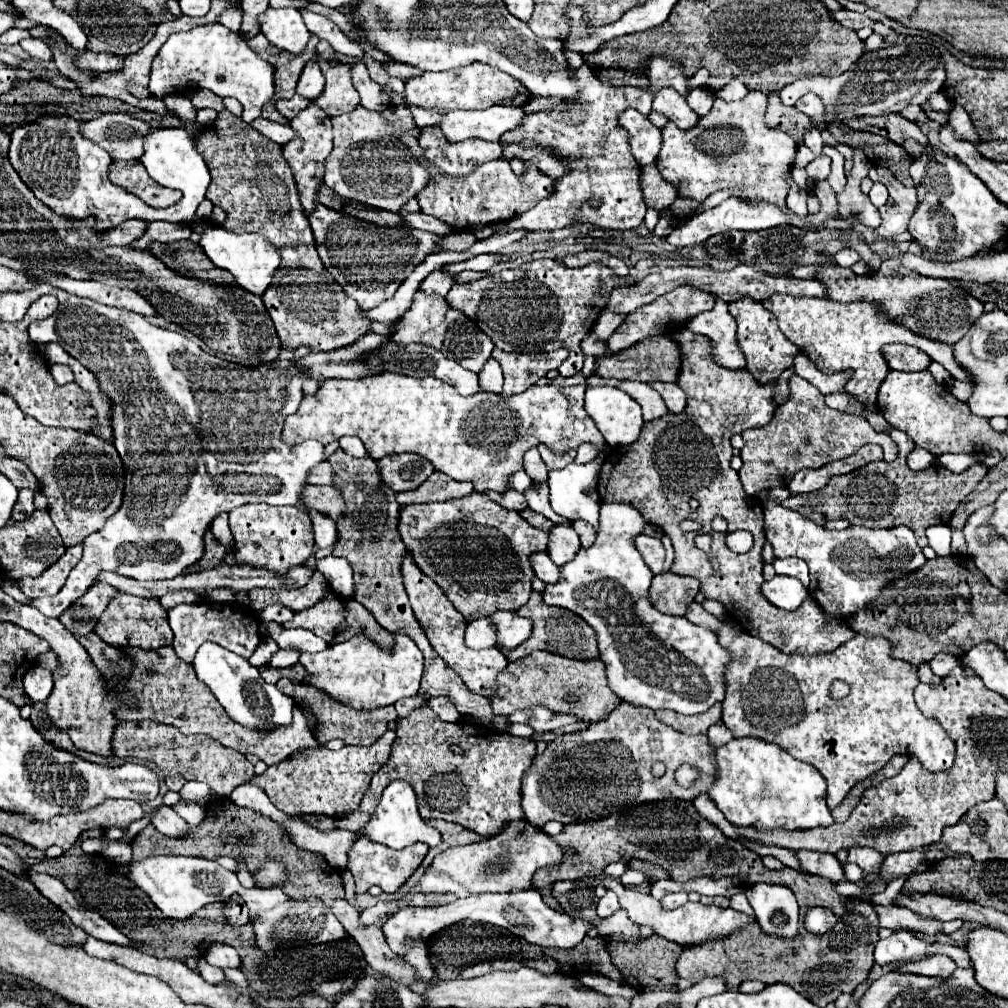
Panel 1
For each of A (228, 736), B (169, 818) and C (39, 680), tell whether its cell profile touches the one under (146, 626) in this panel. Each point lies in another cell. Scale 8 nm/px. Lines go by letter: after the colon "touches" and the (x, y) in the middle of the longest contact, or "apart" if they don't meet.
A: touches (145, 649)
B: apart
C: apart

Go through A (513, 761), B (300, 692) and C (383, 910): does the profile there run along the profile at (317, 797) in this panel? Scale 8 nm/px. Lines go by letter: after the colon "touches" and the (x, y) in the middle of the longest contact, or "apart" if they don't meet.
A: touches (371, 779)
B: touches (370, 744)
C: apart

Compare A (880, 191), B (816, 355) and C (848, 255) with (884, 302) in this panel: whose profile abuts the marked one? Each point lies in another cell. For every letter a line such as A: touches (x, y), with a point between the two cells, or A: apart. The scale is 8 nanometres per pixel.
A: apart
B: touches (890, 317)
C: touches (841, 265)

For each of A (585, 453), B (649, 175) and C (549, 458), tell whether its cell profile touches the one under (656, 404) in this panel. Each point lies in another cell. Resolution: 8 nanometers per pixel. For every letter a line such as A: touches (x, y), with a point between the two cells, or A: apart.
A: apart
B: apart
C: apart

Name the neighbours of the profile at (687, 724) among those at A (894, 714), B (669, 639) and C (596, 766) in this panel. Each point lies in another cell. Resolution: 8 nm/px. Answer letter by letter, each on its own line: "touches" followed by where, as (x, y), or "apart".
A: touches (721, 711)
B: touches (685, 713)
C: touches (676, 729)

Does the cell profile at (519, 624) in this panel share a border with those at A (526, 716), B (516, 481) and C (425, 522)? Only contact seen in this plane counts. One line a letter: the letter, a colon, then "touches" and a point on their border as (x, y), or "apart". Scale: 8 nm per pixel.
A: apart
B: apart
C: touches (502, 610)

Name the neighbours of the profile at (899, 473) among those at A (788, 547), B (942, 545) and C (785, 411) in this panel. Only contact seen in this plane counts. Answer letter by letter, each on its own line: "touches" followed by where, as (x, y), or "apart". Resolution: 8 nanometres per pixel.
A: touches (892, 528)
B: touches (929, 527)
C: touches (889, 460)

